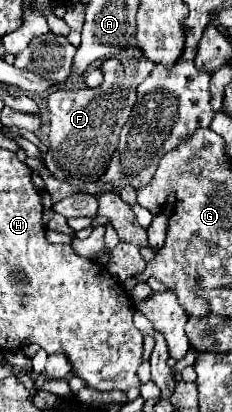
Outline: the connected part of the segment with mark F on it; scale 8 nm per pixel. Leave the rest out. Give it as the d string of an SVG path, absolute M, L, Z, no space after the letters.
M130 47L102 63L104 81L96 89L84 87L50 93L50 151L46 153L44 163L56 179L80 187L82 183L98 181L104 175L112 153L118 147L120 129L126 125L136 103L136 87L152 69L154 63L150 63L138 47Z

